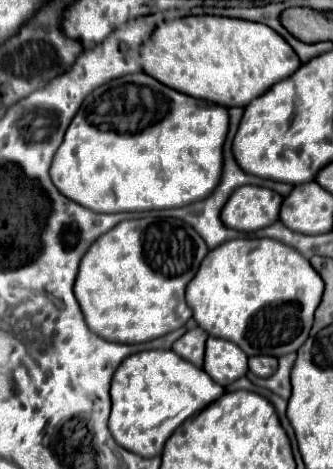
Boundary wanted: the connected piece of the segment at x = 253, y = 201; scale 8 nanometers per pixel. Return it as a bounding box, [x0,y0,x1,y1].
[221,186,281,232]

